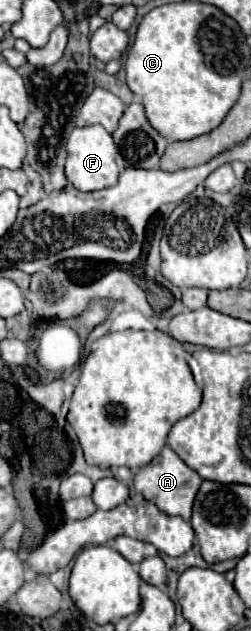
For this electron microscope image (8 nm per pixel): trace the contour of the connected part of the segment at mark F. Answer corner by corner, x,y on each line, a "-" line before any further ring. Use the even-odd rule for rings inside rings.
86,125
78,127
70,133
66,143
68,159
66,159
66,179
80,191
98,191
104,187
110,187
118,179
118,165
116,165
116,145
112,141
112,135
98,125

